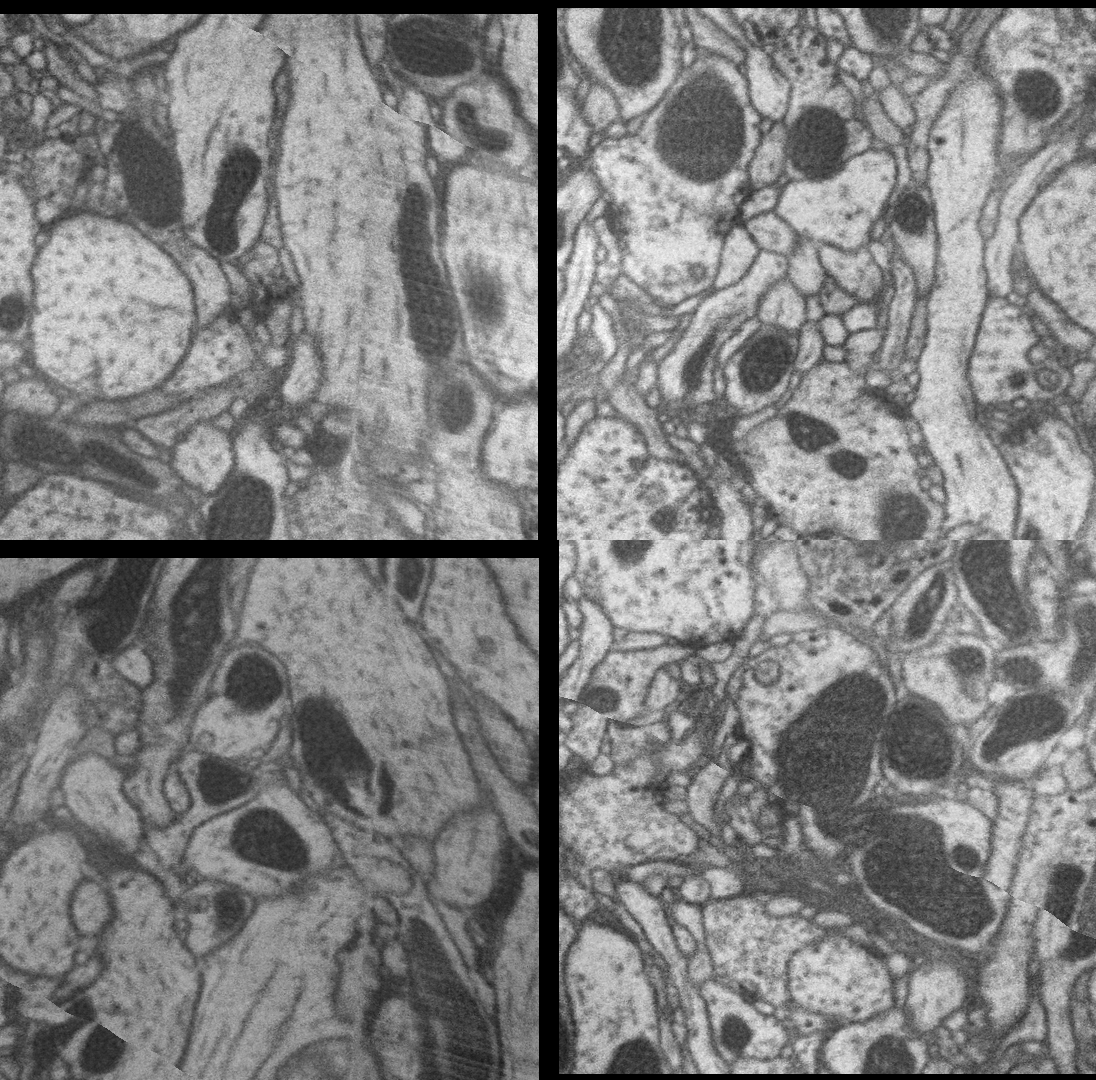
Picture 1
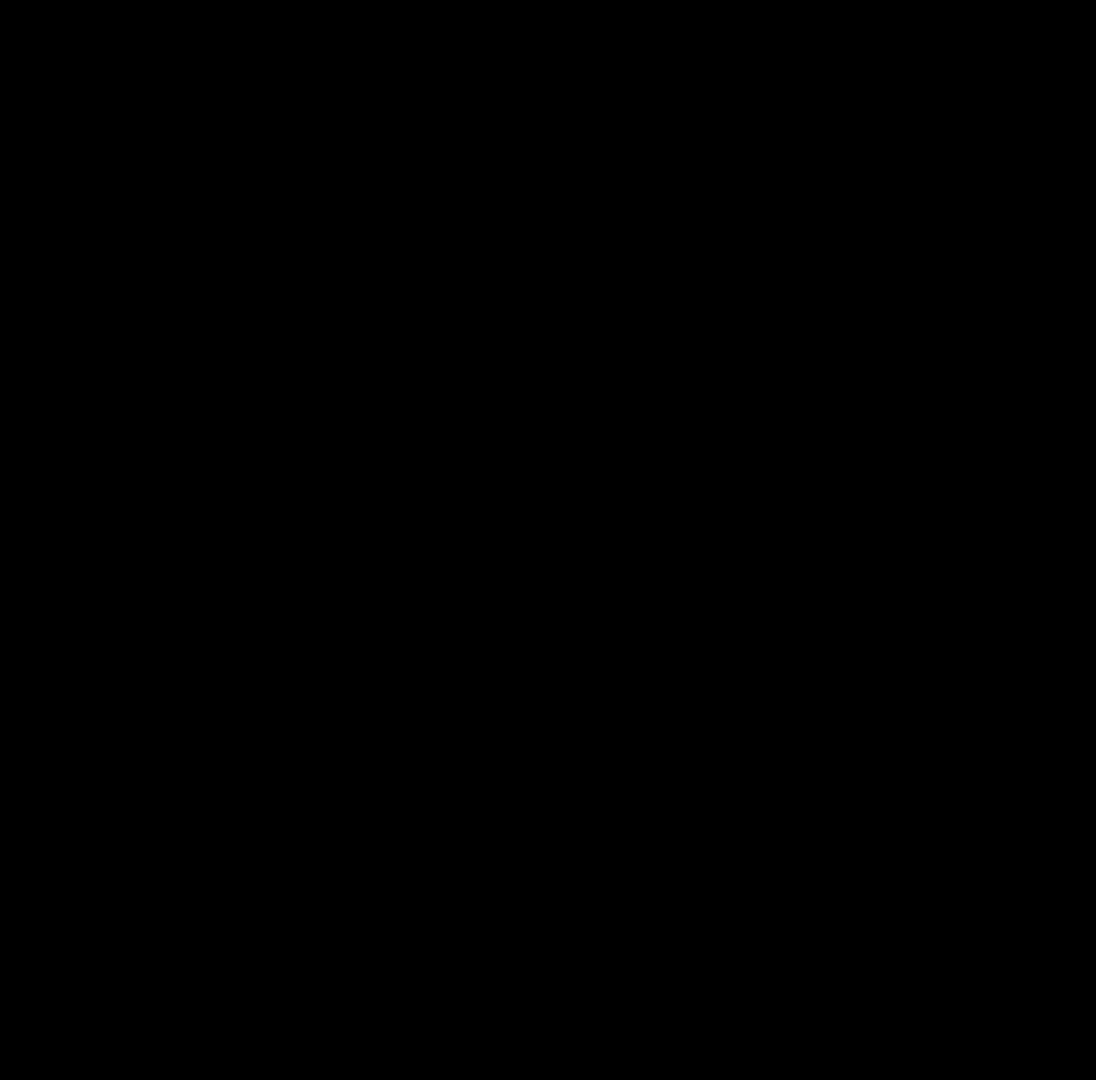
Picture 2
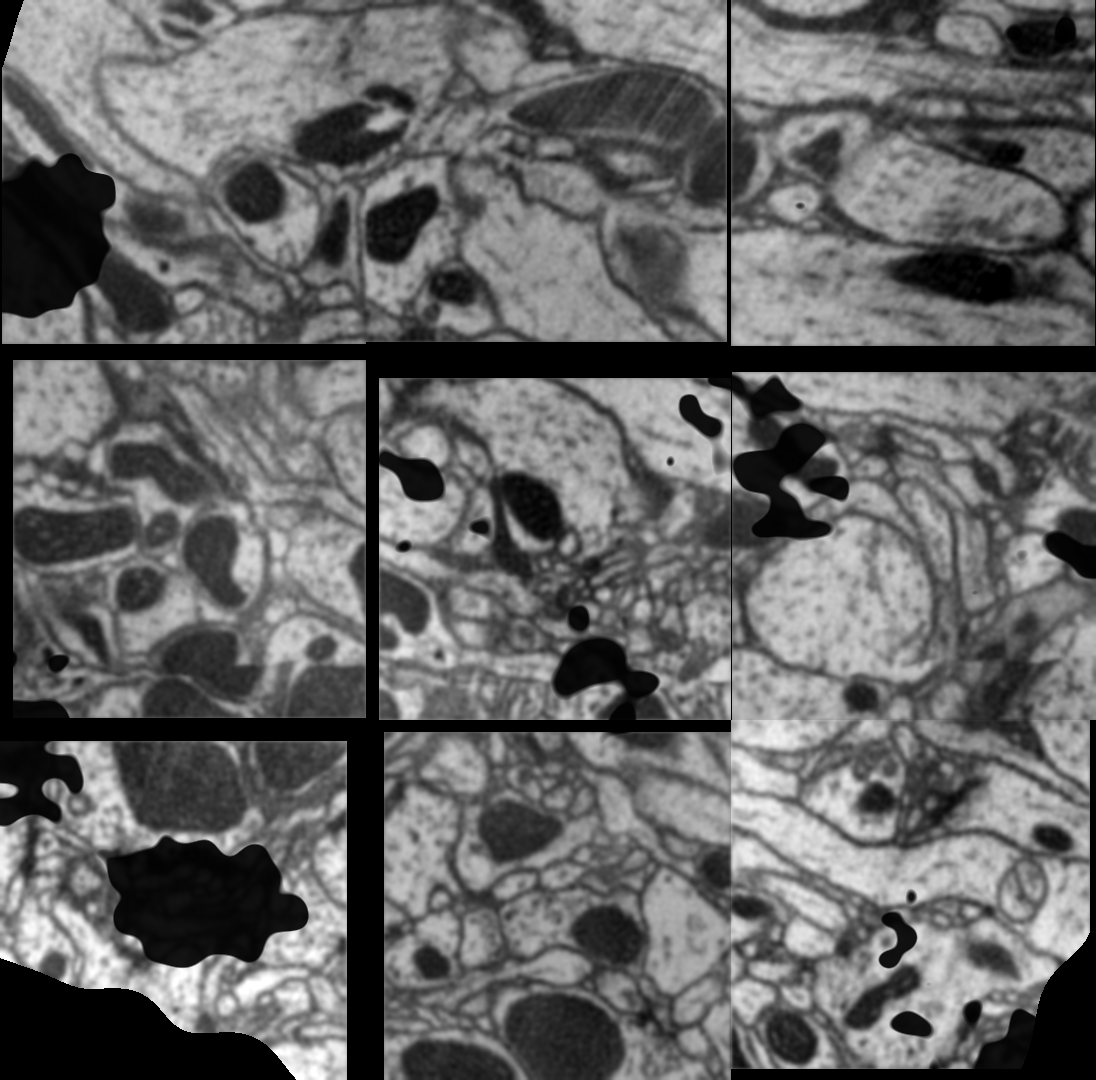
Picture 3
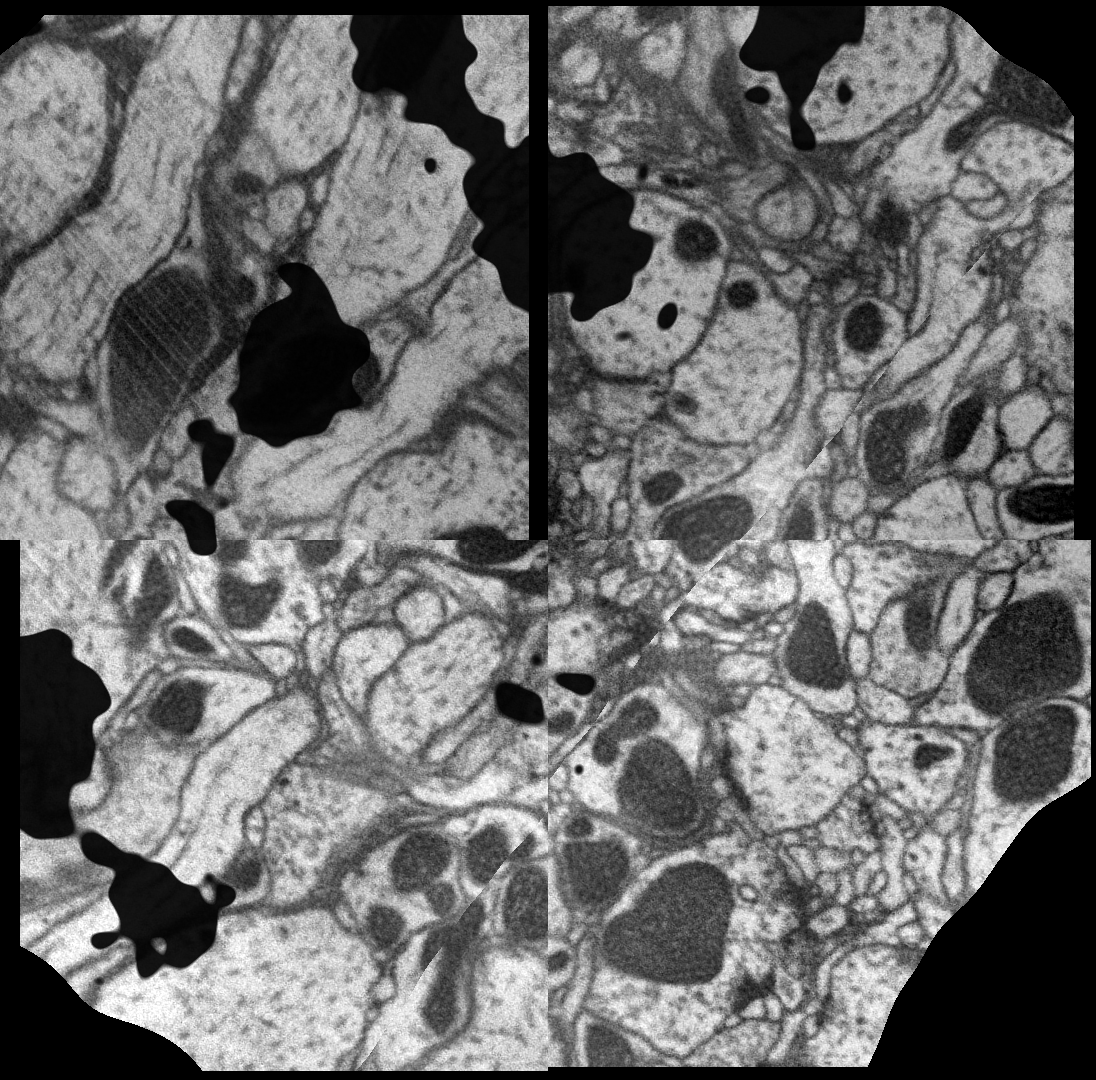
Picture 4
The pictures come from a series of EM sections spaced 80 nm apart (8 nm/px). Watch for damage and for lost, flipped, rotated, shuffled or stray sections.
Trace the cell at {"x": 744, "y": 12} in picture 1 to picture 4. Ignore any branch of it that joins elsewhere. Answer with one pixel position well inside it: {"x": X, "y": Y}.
{"x": 886, "y": 705}

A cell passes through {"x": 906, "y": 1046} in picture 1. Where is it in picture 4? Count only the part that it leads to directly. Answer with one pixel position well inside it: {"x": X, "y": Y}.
{"x": 810, "y": 657}

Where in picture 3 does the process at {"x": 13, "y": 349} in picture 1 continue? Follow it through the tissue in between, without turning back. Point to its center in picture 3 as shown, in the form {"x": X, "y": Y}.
{"x": 899, "y": 719}

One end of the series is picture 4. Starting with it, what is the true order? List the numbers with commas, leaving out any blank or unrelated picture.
4, 3, 1

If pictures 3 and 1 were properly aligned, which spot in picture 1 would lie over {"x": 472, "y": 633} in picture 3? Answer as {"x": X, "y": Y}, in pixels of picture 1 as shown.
{"x": 1080, "y": 1007}

